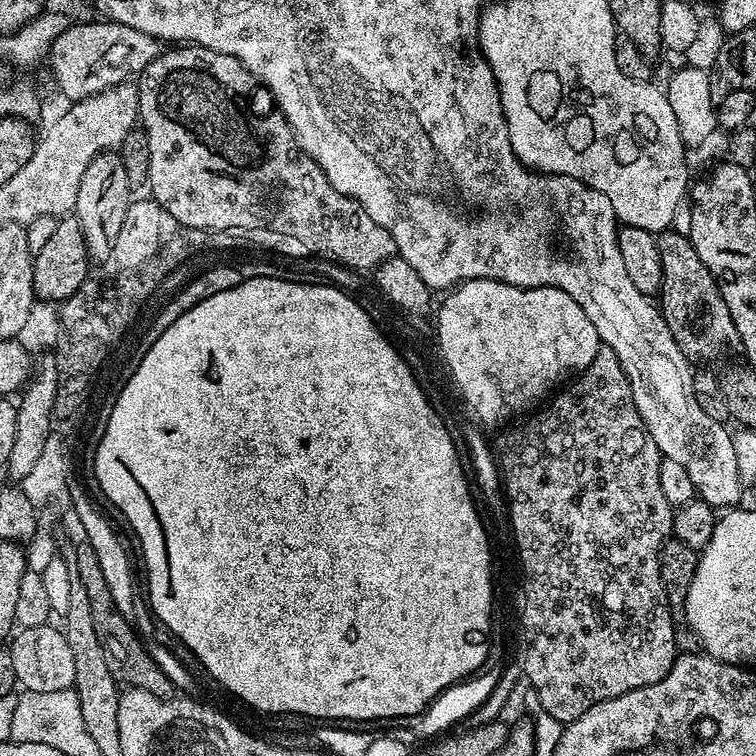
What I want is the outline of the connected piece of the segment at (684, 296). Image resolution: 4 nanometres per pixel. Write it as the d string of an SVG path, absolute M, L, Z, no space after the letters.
M665 230L656 236L658 258L662 262L662 282L658 293L658 307L664 315L666 326L670 326L670 334L674 334L674 342L678 342L678 350L690 362L696 360L720 360L732 344L737 343L734 318L730 318L730 310L718 290L718 282L710 270L706 270L706 262L698 258L698 250L694 250L691 240L683 231Z

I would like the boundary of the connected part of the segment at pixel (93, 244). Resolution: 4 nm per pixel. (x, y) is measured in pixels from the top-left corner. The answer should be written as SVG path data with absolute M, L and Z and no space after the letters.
M119 151L100 152L86 166L86 174L82 174L82 186L78 186L78 198L74 215L78 226L82 226L82 234L86 238L86 250L89 261L111 261L114 242L122 221L126 218L126 210L132 205L134 190L126 178L126 166L122 166Z

